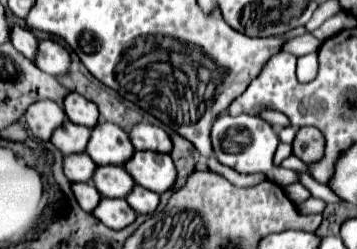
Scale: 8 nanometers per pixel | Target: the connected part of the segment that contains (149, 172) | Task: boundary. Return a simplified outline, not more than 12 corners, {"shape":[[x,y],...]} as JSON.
{"shape":[[135,151],[123,167],[137,185],[171,189],[175,165],[167,153]]}

